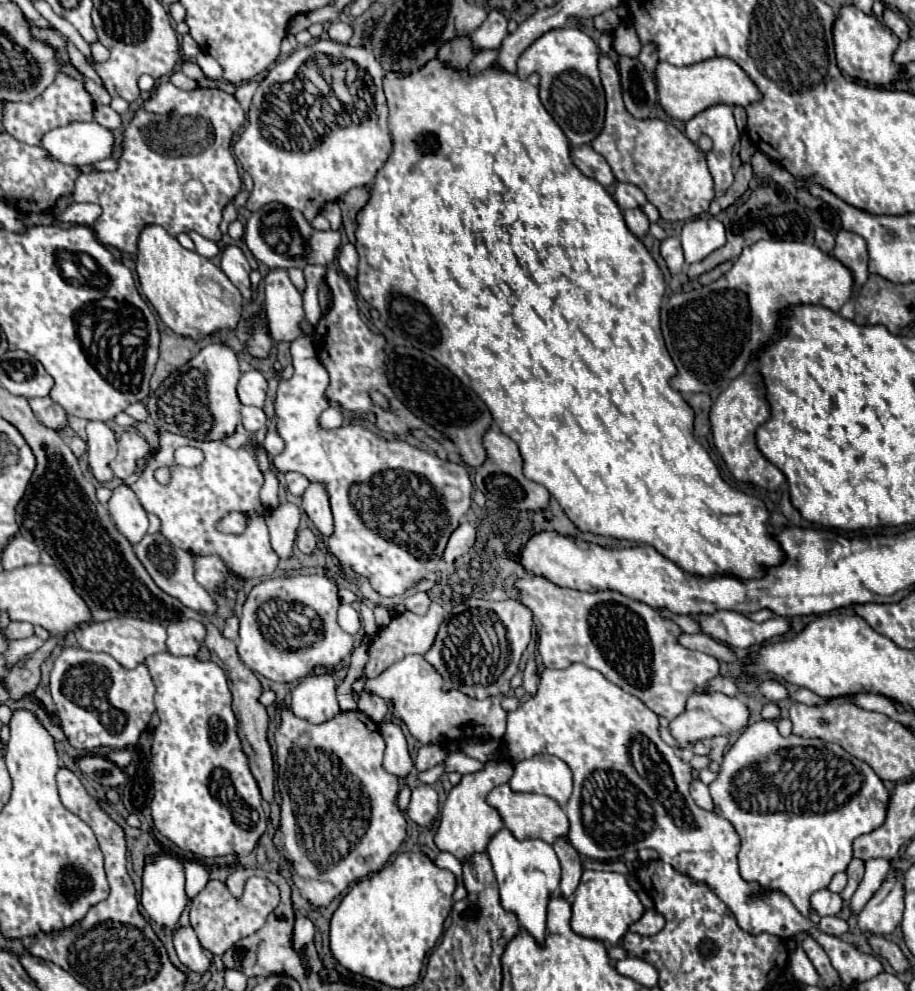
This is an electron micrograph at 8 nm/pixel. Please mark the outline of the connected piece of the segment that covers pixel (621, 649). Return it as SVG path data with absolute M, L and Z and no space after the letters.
M544 577L518 579L516 587L520 589L520 601L540 623L538 651L546 667L566 669L572 663L584 663L598 669L608 681L620 685L668 721L684 711L686 699L696 689L706 689L718 677L720 663L712 655L684 649L676 641L682 629L642 601L618 591L582 593L564 589Z

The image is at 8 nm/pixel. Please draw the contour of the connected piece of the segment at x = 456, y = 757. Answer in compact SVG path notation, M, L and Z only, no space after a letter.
M450 753L450 757L446 757L446 771L448 773L458 771L458 773L466 775L466 773L474 773L474 771L480 771L480 769L482 769L482 763L466 757L464 753Z

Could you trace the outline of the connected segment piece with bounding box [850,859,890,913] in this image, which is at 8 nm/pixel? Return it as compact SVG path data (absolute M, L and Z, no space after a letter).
M884 859L866 861L866 873L864 873L864 877L862 877L852 901L850 901L850 907L854 913L860 913L862 907L868 903L868 899L878 891L888 869L890 869L890 861L884 861Z

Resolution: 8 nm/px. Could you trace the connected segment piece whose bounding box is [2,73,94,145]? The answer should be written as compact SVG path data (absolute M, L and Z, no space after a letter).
M60 73L56 77L56 81L40 95L36 97L36 101L32 103L4 103L4 127L6 131L22 143L28 145L38 145L42 135L50 129L68 125L68 123L76 123L76 121L92 121L92 97L84 91L82 83L76 79L66 77L64 73Z

